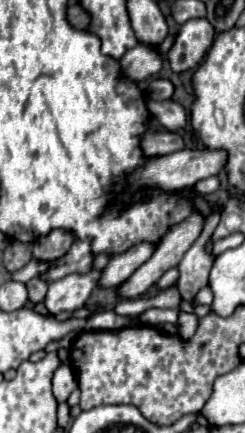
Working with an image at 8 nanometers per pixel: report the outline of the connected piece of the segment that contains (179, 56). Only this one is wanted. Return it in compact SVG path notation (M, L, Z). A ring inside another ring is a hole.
M188 20L176 34L176 40L168 52L168 62L174 72L198 68L206 52L214 42L214 28L208 20Z

